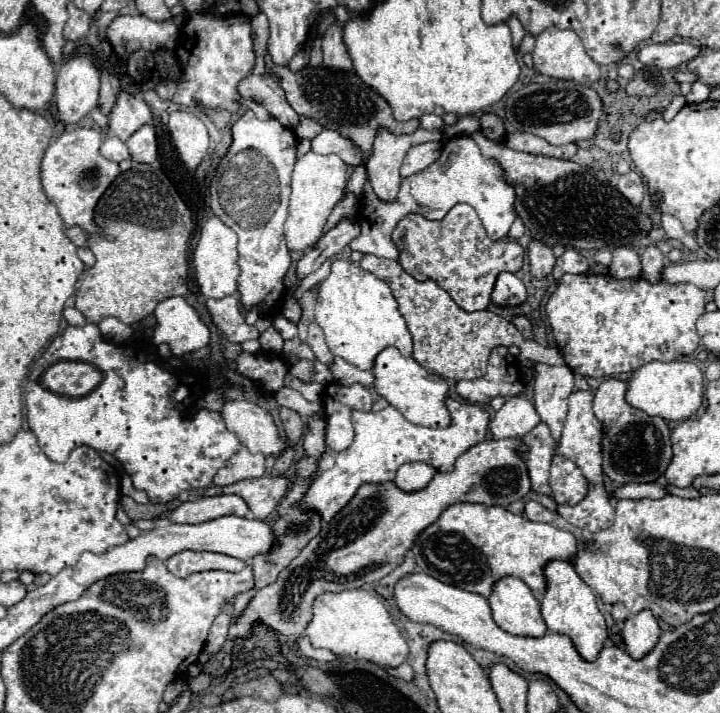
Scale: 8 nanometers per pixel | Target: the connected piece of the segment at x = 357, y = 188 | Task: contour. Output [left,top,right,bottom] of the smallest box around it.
[345,164,367,198]

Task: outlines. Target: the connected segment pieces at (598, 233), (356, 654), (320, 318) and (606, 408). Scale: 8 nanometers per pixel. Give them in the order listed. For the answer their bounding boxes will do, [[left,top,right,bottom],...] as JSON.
[[471,132,651,250],[307,590,409,668],[315,258,413,370],[593,378,671,484]]

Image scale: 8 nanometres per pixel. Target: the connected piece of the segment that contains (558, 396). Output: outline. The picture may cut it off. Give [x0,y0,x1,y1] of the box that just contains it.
[535,366,573,440]

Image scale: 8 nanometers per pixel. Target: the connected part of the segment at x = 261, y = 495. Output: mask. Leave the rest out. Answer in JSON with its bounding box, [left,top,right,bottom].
[203,476,289,520]

